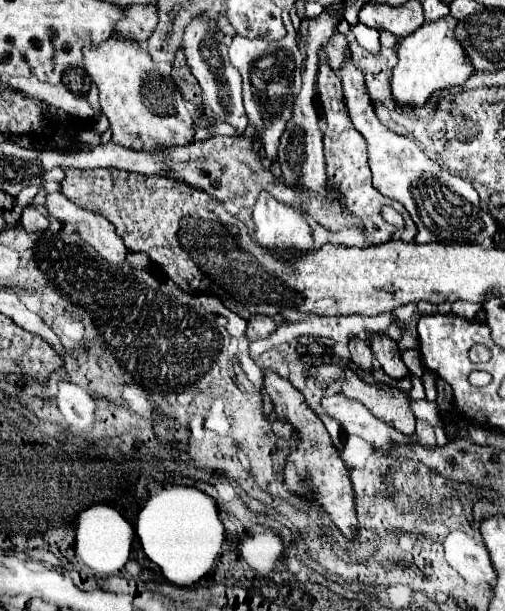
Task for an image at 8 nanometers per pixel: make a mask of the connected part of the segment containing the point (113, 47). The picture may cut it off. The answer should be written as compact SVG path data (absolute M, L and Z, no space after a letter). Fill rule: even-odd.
M111 35L99 45L83 47L85 69L93 83L99 87L99 103L103 115L111 123L113 141L125 147L147 149L155 143L183 145L193 141L193 117L187 111L183 97L171 77L163 77L151 55L141 49L135 39Z

